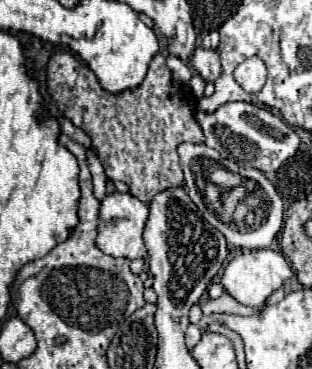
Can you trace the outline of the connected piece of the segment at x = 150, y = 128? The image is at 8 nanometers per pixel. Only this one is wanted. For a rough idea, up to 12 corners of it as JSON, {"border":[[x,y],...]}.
{"border":[[73,53],[47,65],[59,111],[111,181],[149,205],[185,187],[177,147],[205,143],[161,53],[113,95]]}

